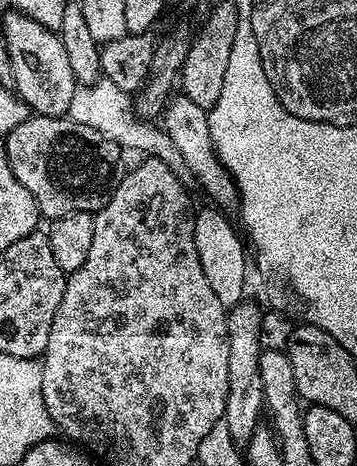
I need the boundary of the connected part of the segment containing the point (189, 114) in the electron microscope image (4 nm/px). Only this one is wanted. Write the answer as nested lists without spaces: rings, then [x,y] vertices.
[[[175,96],[170,99],[162,113],[161,126],[173,138],[183,156],[196,183],[203,185],[208,196],[215,200],[214,205],[224,212],[231,212],[239,206],[239,187],[231,177],[231,171],[223,166],[215,152],[215,141],[209,132],[208,111],[198,106],[186,96]]]

